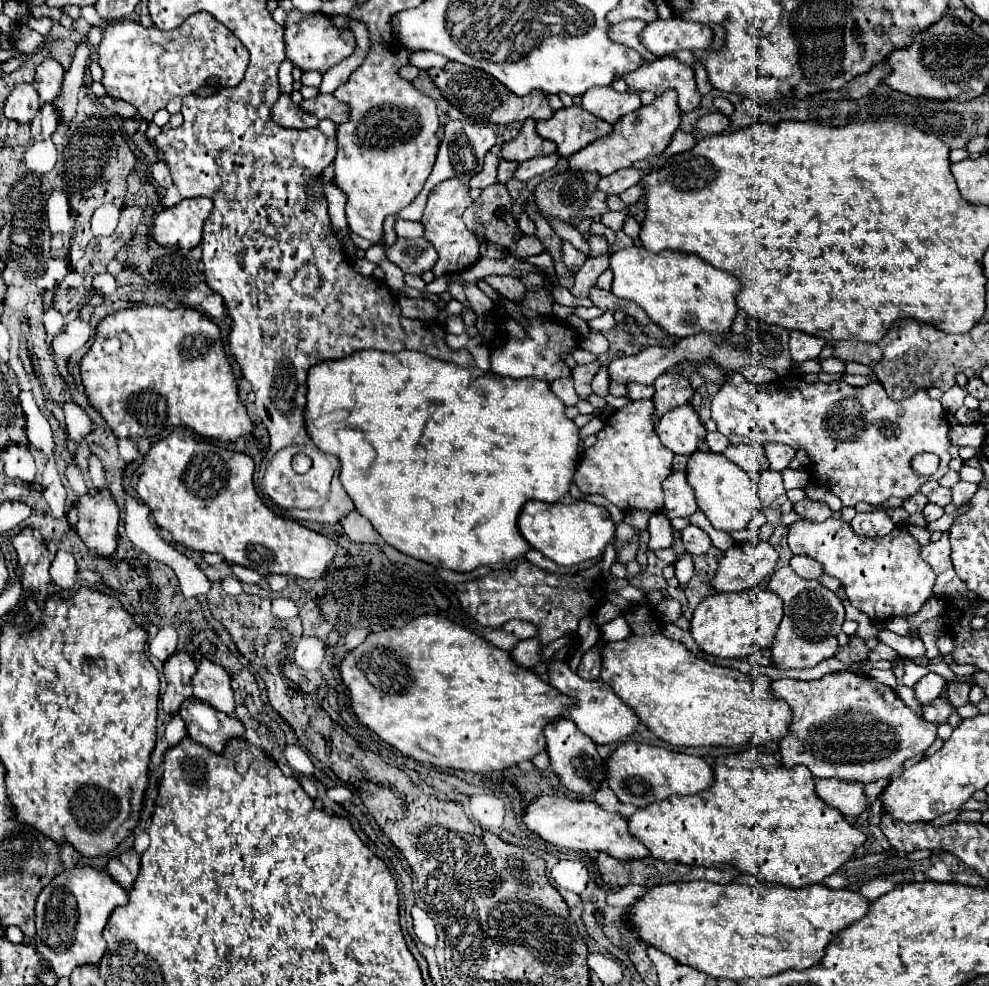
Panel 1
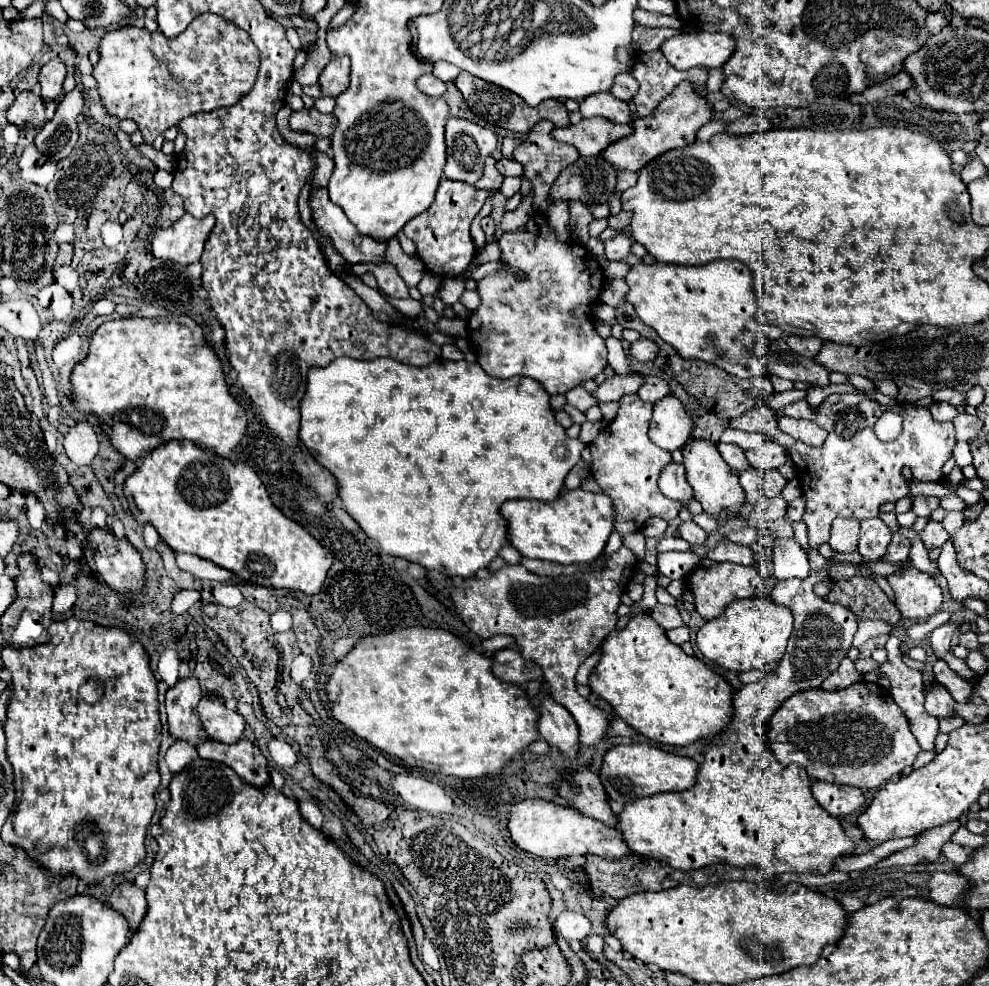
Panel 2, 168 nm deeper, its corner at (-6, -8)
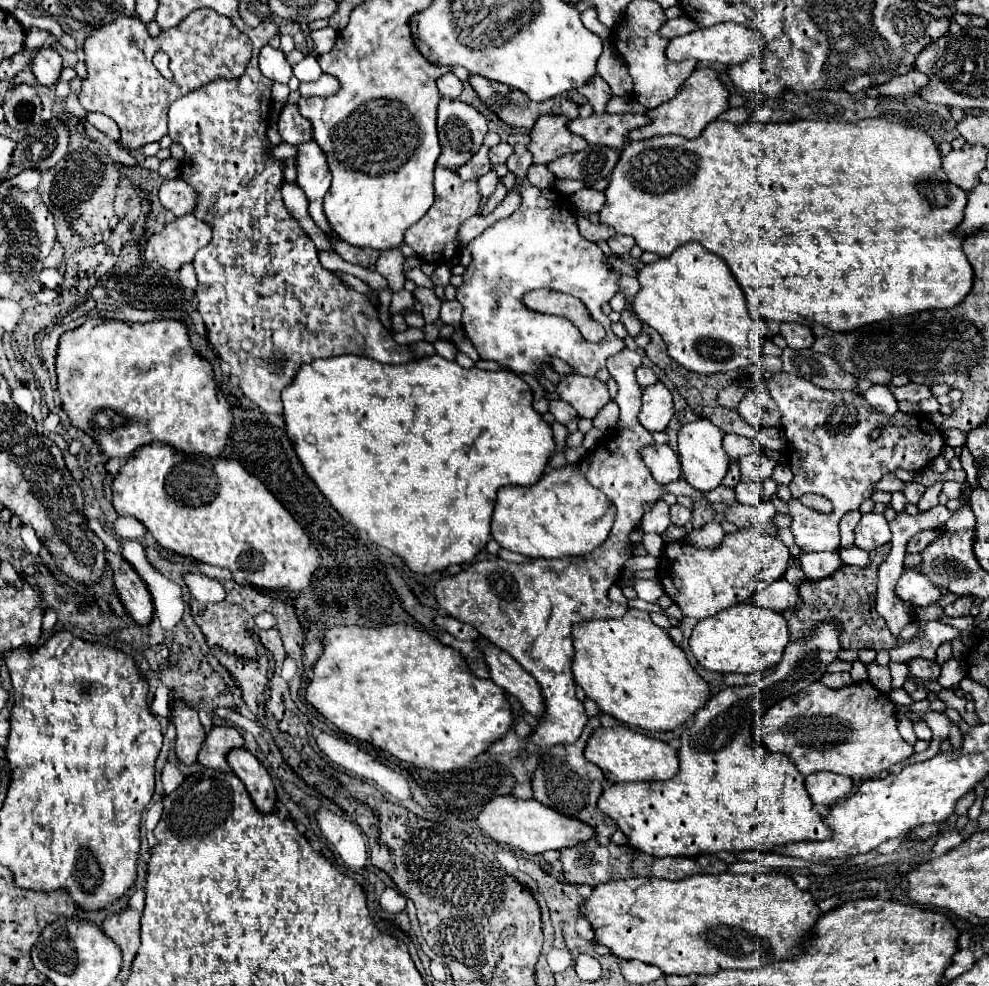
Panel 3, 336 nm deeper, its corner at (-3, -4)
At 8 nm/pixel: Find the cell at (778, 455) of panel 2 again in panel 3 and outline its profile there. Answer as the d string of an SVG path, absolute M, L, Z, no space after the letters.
M725 434L723 438L723 448L725 452L737 460L745 454L751 454L751 452L757 452L757 446L755 446L755 440L751 438L745 438L745 436L737 436L737 434Z

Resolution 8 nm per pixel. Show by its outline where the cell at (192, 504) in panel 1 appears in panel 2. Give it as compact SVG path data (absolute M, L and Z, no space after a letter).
M172 440L150 452L144 464L126 478L124 494L134 518L140 524L152 524L174 552L188 552L204 560L212 560L258 586L318 594L334 562L330 550L326 550L300 524L286 518L272 506L262 480L248 464L230 462L228 458L214 454L212 450L204 450L190 440Z

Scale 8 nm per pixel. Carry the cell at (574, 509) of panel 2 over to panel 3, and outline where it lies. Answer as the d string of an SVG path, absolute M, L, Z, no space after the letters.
M567 464L547 472L533 486L499 488L491 534L503 548L527 558L583 556L605 542L613 522L615 508L611 500L593 488L577 466Z

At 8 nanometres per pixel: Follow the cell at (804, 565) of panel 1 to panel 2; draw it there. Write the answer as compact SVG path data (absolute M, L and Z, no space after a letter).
M780 540L774 548L774 576L778 580L786 578L808 578L810 564L806 552L796 540Z

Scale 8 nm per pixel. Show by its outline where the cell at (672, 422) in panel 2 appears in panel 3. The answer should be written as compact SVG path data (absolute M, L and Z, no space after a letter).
M661 382L643 388L643 404L639 412L639 422L649 432L663 432L671 418L673 418L671 392Z

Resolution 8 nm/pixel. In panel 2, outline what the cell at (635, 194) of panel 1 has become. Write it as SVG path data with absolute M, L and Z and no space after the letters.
M620 210L618 214L610 216L608 218L608 226L614 228L614 230L624 230L632 220L632 212L626 212L626 210Z

